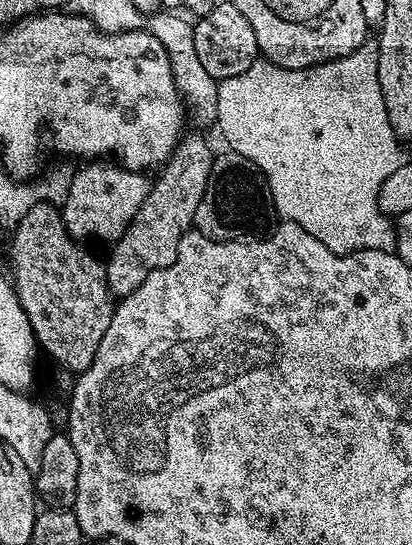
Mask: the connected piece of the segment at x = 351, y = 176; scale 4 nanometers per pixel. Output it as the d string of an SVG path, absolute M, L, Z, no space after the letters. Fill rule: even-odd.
M365 43L358 46L354 51L350 51L350 55L345 57L336 57L332 61L324 61L320 65L312 65L309 69L287 69L281 65L276 65L272 61L267 59L258 59L253 65L246 71L242 71L242 75L234 75L230 79L221 81L218 84L218 111L216 112L216 125L222 136L228 140L227 148L234 153L241 153L246 155L246 159L250 159L259 167L261 173L264 174L264 180L268 182L268 193L272 197L272 208L277 214L285 221L293 221L296 225L302 226L306 231L310 231L310 235L314 235L314 239L318 239L326 247L330 247L335 253L354 253L358 249L387 249L389 251L395 250L396 247L396 231L393 222L381 211L378 207L378 191L382 187L382 183L387 179L387 175L382 171L382 165L380 165L380 141L376 139L376 129L380 131L380 127L376 125L374 129L342 129L342 123L336 123L334 119L326 119L326 103L322 103L326 99L326 93L330 95L336 95L338 97L348 97L344 93L350 93L350 97L382 97L382 87L378 87L378 51L376 45L372 43ZM352 63L362 63L366 67L366 93L364 91L358 91L358 85L350 87L352 91L348 91L348 85L344 85L344 81L340 79L342 73L346 73L342 67L348 67ZM352 133L352 137L360 137L360 155L362 159L358 163L348 163L346 165L346 159L342 157L342 145L348 145L348 143L342 143L342 135L348 135Z

